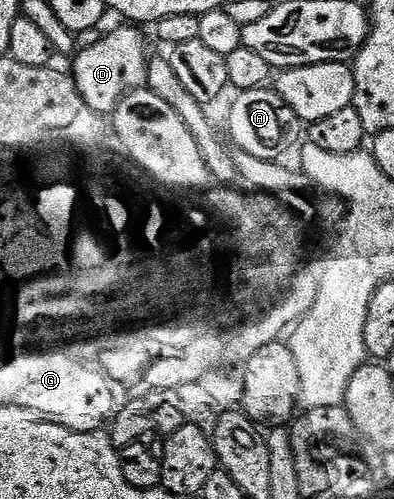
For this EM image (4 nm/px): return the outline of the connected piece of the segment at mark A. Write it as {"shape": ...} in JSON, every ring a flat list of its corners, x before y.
{"shape":[[268,87,247,89,236,96,228,115,228,129,235,148,261,161,277,162,299,144,302,122,275,90]]}

